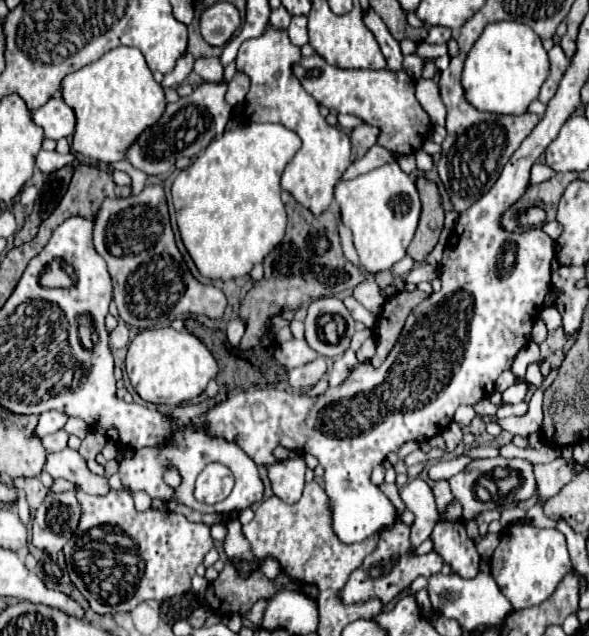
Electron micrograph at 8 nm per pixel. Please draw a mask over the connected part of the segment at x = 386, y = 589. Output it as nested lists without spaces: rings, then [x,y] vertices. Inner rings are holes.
[[[395,521],[395,525],[391,527],[385,527],[381,533],[379,533],[379,543],[377,543],[377,549],[367,555],[367,559],[363,559],[363,565],[357,567],[345,587],[339,591],[339,601],[343,605],[353,605],[353,603],[367,603],[371,599],[379,599],[383,605],[391,603],[397,595],[401,595],[419,575],[425,575],[425,577],[431,577],[435,573],[441,571],[443,567],[443,559],[439,553],[427,553],[427,555],[415,555],[413,547],[411,547],[411,539],[409,539],[409,533],[411,529],[401,523],[401,521]]]

